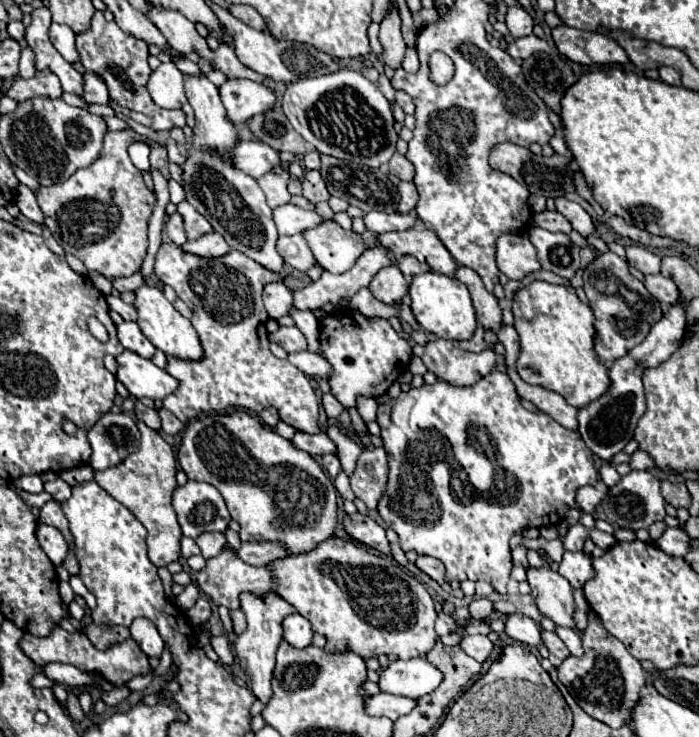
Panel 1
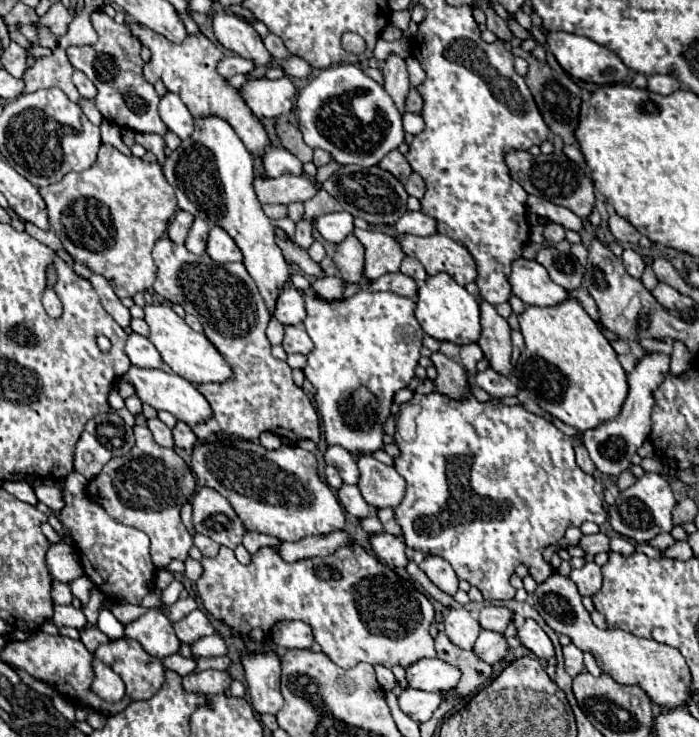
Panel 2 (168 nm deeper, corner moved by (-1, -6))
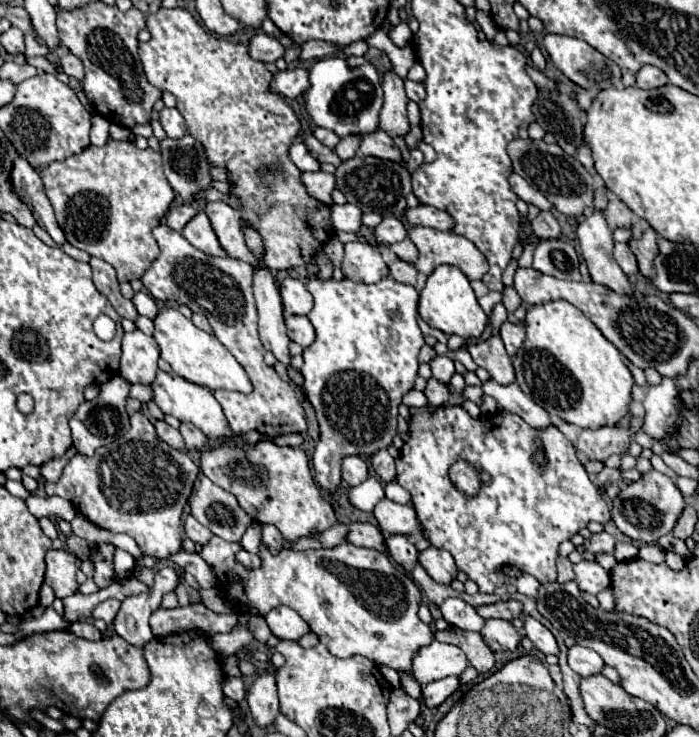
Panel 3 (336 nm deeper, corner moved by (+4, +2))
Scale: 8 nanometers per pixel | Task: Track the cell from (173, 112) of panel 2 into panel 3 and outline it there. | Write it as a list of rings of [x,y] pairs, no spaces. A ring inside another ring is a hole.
[[[165,107],[159,113],[159,123],[165,129],[165,133],[167,133],[169,139],[181,139],[187,133],[185,121],[183,121],[183,117],[181,117],[181,113],[177,109],[167,109]]]

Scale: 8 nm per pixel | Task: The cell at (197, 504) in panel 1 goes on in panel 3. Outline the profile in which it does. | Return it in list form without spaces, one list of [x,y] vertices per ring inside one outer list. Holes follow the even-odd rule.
[[[205,475],[199,477],[199,489],[191,495],[189,505],[191,515],[225,541],[241,541],[253,521],[229,491],[221,489]]]

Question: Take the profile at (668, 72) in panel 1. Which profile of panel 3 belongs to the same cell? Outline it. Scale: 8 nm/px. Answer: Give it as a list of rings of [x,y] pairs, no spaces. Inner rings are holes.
[[[643,65],[635,77],[637,77],[639,89],[657,89],[657,87],[667,85],[667,75],[653,65]]]

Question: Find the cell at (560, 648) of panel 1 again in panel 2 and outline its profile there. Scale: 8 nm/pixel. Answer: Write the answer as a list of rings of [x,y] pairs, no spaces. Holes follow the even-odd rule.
[[[570,643],[566,647],[562,647],[562,653],[564,653],[564,669],[570,677],[576,677],[578,673],[584,671],[584,663],[582,663],[582,651]]]

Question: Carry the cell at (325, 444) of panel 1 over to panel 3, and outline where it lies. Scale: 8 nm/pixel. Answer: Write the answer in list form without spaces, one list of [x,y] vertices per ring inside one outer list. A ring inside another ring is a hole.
[[[345,457],[343,459],[343,481],[349,485],[361,485],[369,477],[369,465],[361,457]]]

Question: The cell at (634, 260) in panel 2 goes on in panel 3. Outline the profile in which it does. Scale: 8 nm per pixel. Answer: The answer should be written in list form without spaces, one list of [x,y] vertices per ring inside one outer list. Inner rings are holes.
[[[615,243],[615,261],[619,263],[619,267],[621,267],[627,275],[639,273],[639,269],[637,269],[637,259],[635,259],[635,255],[631,253],[631,249],[629,249],[627,243]]]

